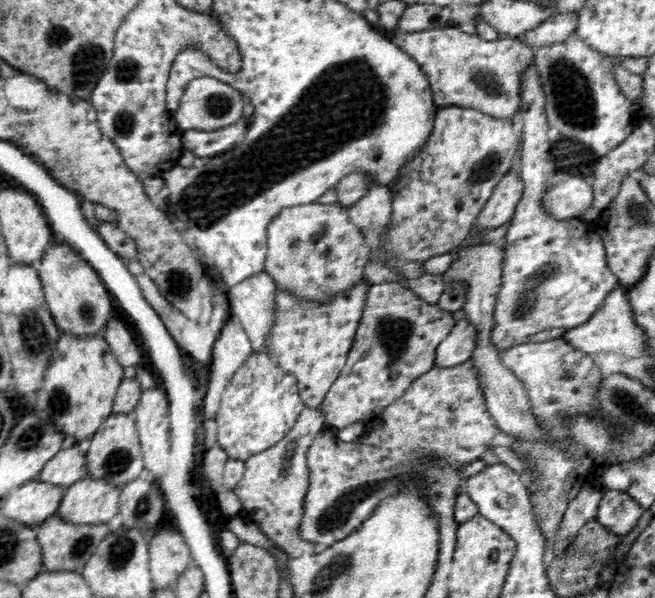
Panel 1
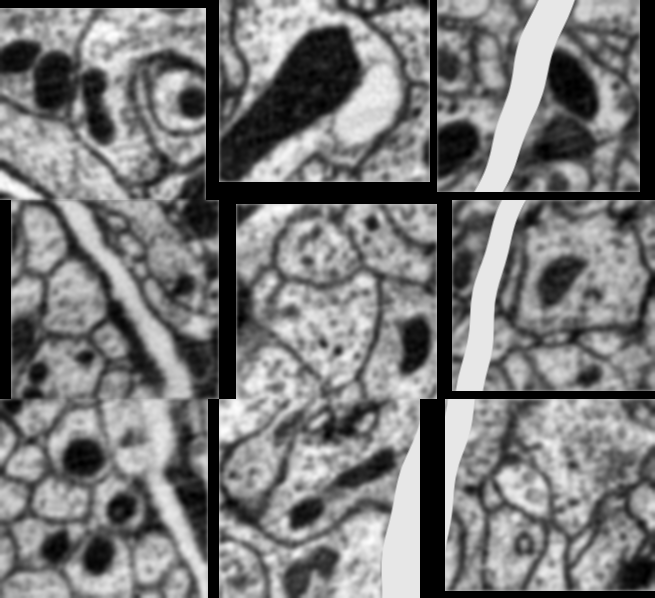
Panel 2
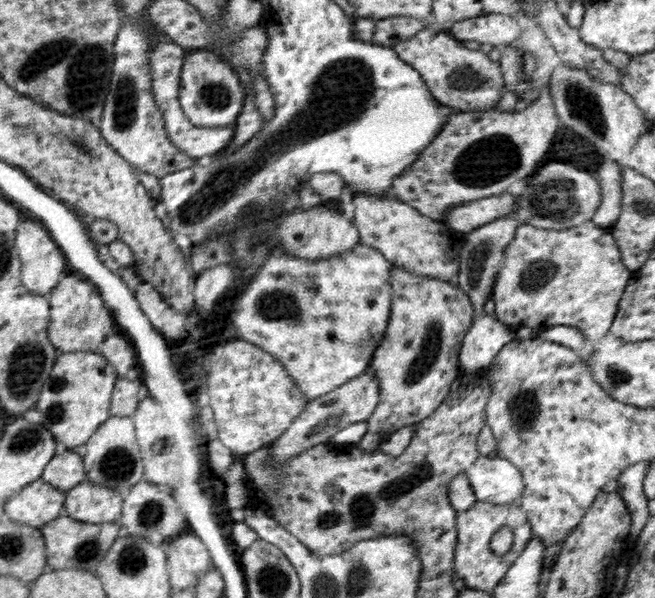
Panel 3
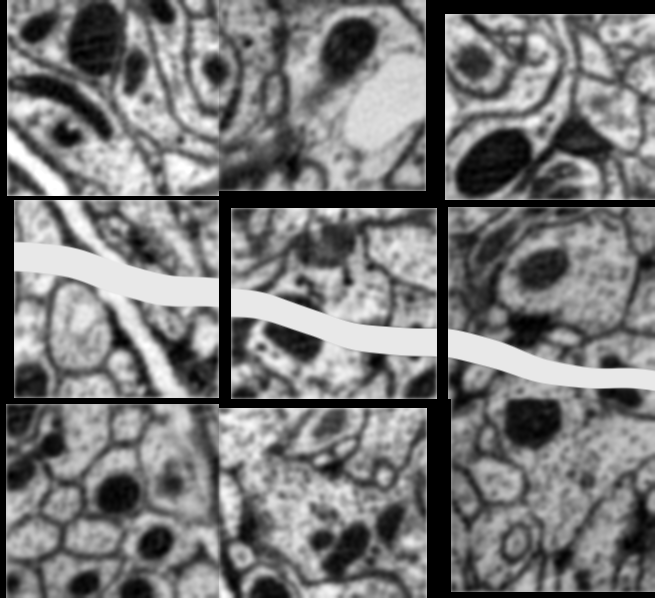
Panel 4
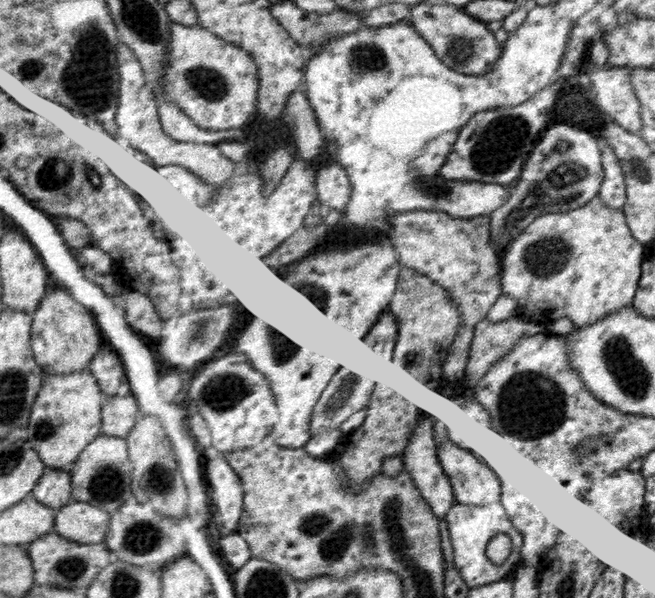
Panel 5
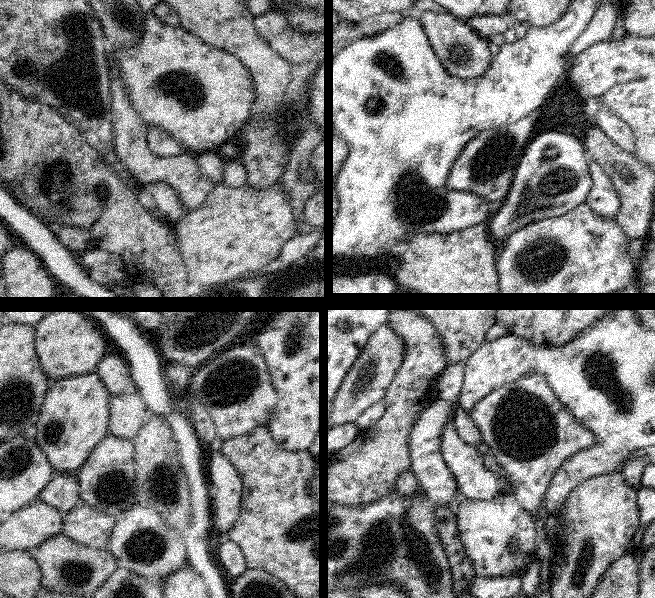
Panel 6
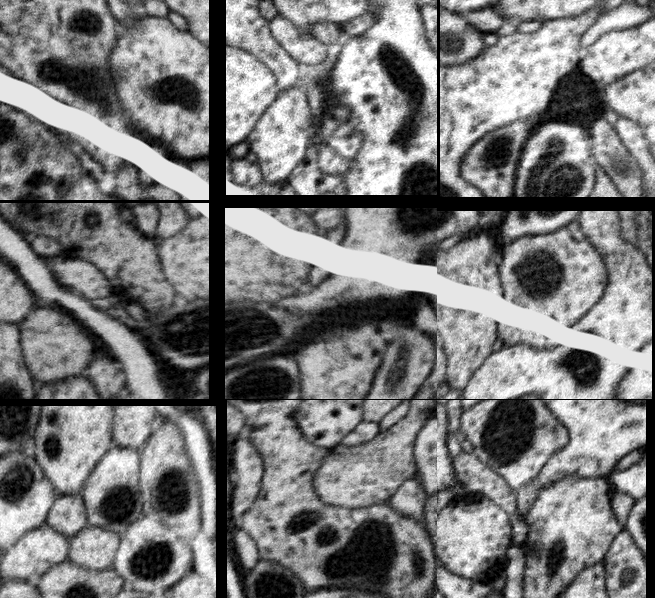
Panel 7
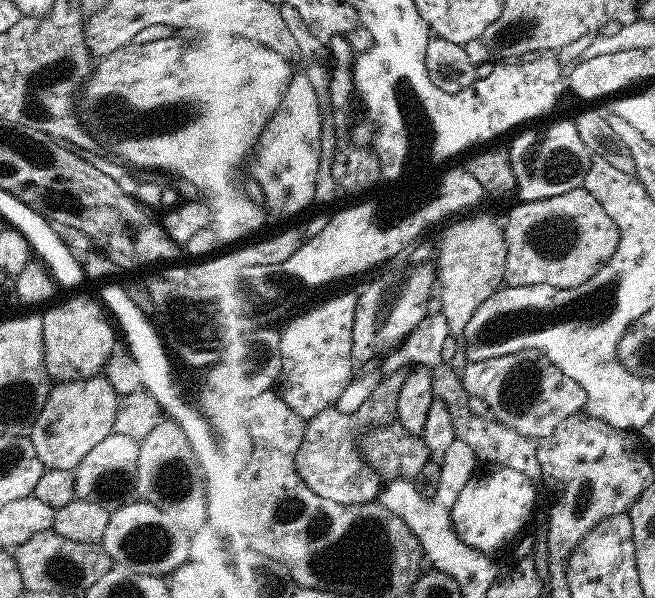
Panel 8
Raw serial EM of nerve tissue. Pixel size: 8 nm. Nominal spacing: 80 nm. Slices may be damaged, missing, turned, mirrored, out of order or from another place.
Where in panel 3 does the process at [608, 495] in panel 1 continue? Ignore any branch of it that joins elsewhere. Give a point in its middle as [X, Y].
[630, 487]

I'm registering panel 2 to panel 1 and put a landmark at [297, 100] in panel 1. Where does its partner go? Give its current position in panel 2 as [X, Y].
[278, 66]

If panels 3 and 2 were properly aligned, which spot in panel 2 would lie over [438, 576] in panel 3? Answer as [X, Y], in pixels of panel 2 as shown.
[470, 568]

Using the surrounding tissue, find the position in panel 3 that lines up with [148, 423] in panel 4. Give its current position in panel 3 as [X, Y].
[148, 401]

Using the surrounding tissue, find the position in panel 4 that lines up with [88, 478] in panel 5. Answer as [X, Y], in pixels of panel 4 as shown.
[100, 494]

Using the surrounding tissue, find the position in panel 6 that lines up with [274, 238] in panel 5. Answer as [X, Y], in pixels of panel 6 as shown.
[260, 251]

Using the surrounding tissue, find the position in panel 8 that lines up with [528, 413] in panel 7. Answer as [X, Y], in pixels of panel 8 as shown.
[542, 372]

